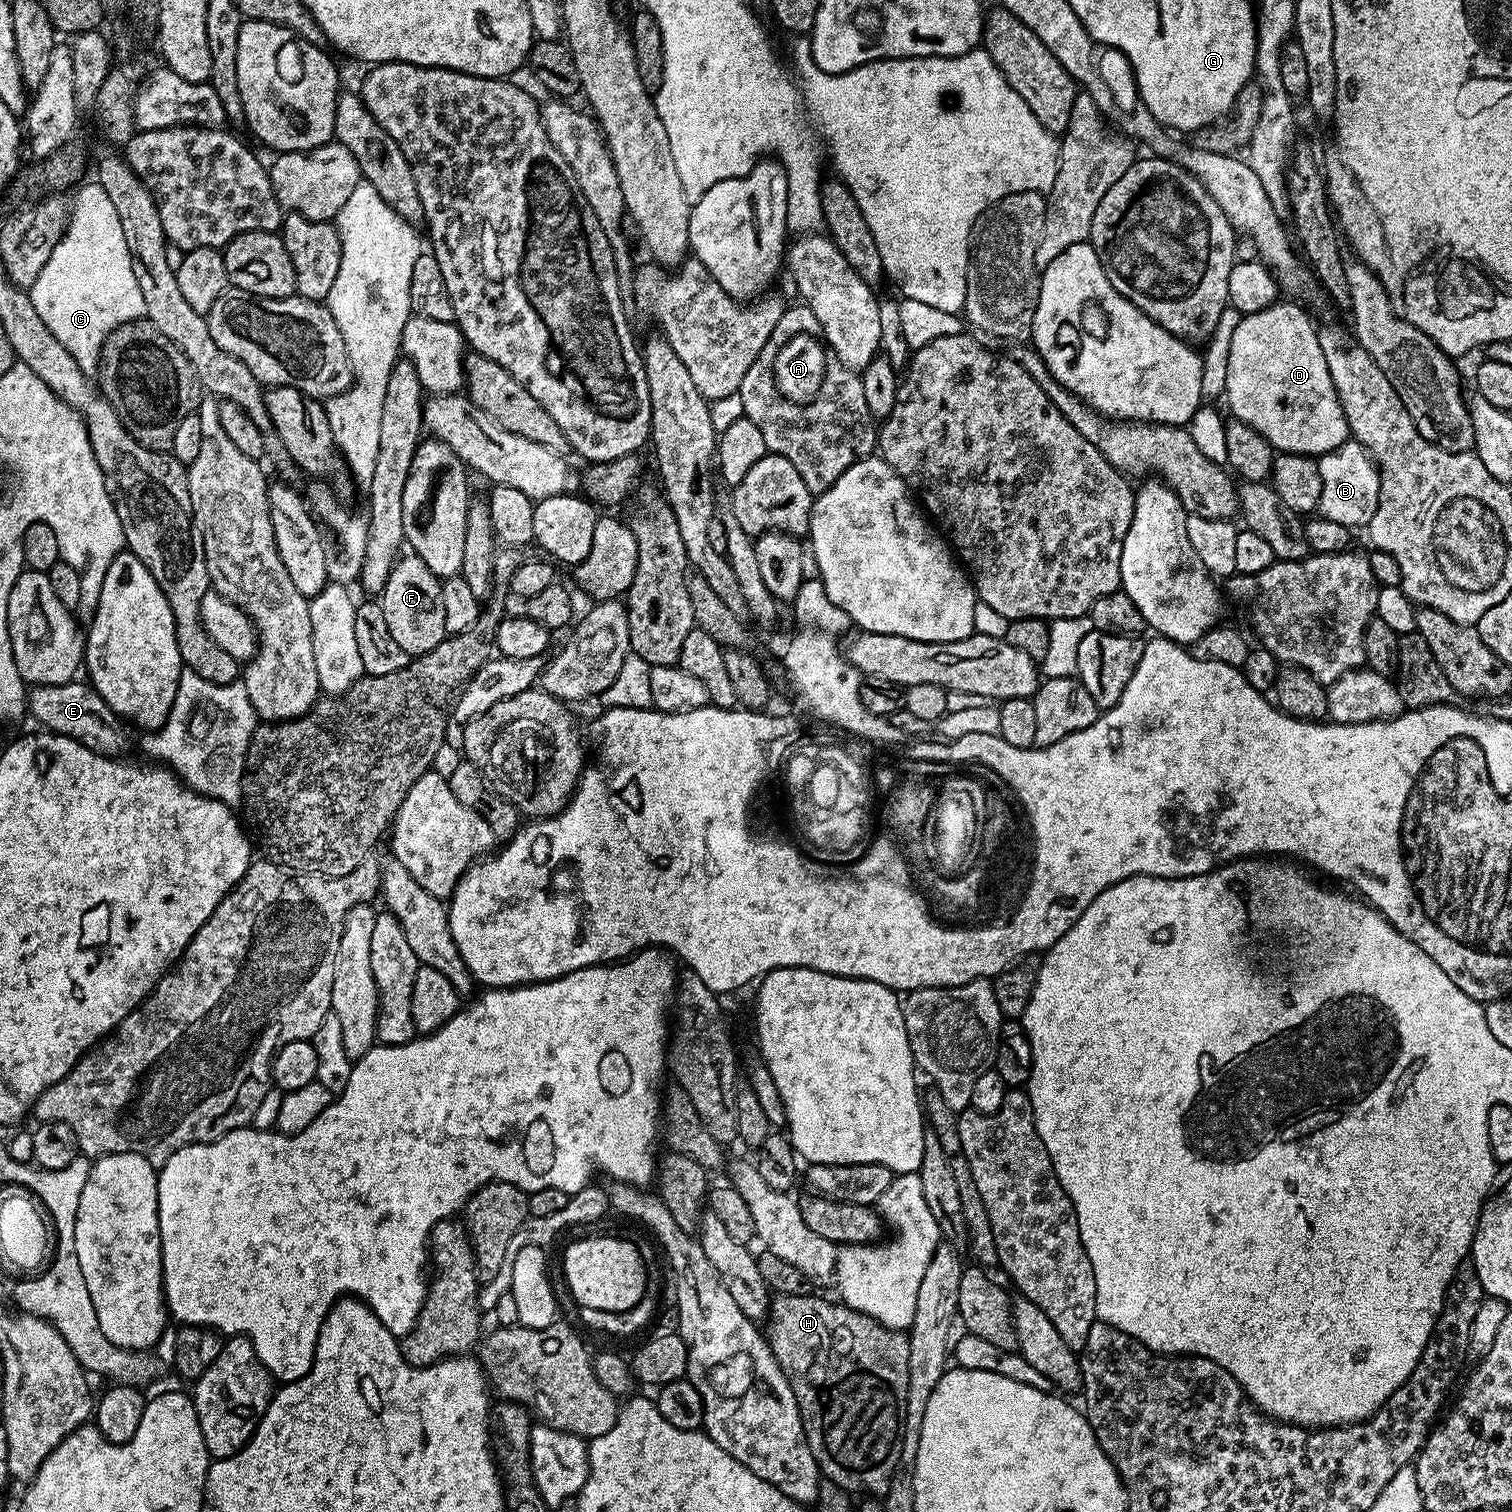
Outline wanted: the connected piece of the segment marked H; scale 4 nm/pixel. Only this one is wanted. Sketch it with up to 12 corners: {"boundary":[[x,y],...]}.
{"boundary":[[777,1295],[766,1339],[823,1479],[883,1498],[908,1333]]}

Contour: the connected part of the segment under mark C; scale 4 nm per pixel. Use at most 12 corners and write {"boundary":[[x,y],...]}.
{"boundary":[[81,183],[30,295],[82,371],[144,303],[110,194]]}

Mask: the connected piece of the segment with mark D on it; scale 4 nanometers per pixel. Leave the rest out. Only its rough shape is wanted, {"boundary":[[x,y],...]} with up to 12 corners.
{"boundary":[[1283,302],[1228,340],[1229,413],[1319,458],[1348,423],[1317,325]]}

